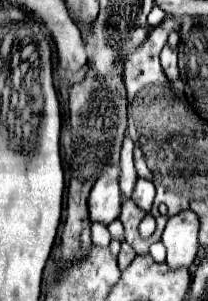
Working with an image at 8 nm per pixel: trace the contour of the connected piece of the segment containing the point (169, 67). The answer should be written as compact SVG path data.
M167 45L163 47L161 51L161 67L163 67L163 73L167 75L169 81L175 81L179 79L179 69L177 69L177 53L171 51Z

